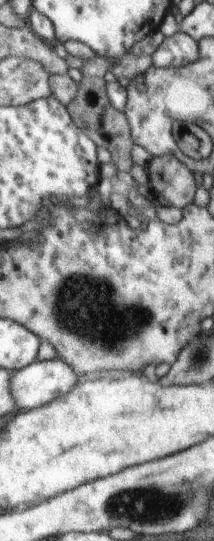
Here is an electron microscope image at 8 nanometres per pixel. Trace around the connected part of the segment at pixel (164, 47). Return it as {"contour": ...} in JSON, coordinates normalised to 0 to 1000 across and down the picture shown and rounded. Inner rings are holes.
{"contour":[[[846,57],[762,74],[710,98],[710,118],[729,124],[846,124],[925,107],[925,79]]]}

